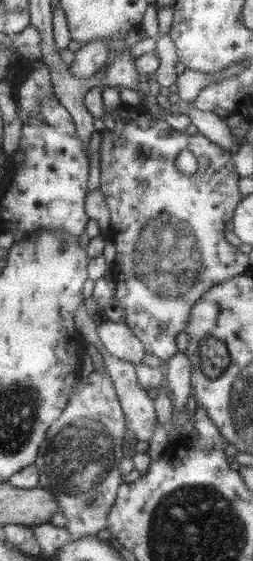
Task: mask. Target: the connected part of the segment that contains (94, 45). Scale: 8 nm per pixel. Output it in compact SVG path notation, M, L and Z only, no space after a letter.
M89 41L74 52L68 69L75 79L89 79L106 63L109 56L109 41Z

